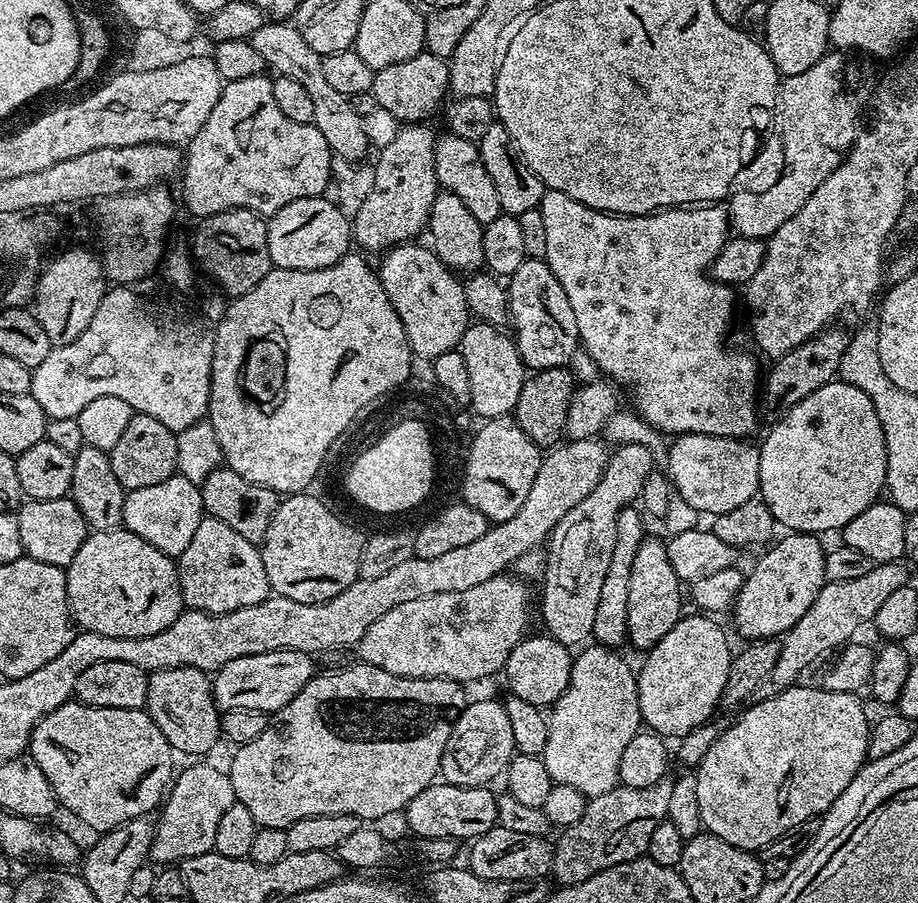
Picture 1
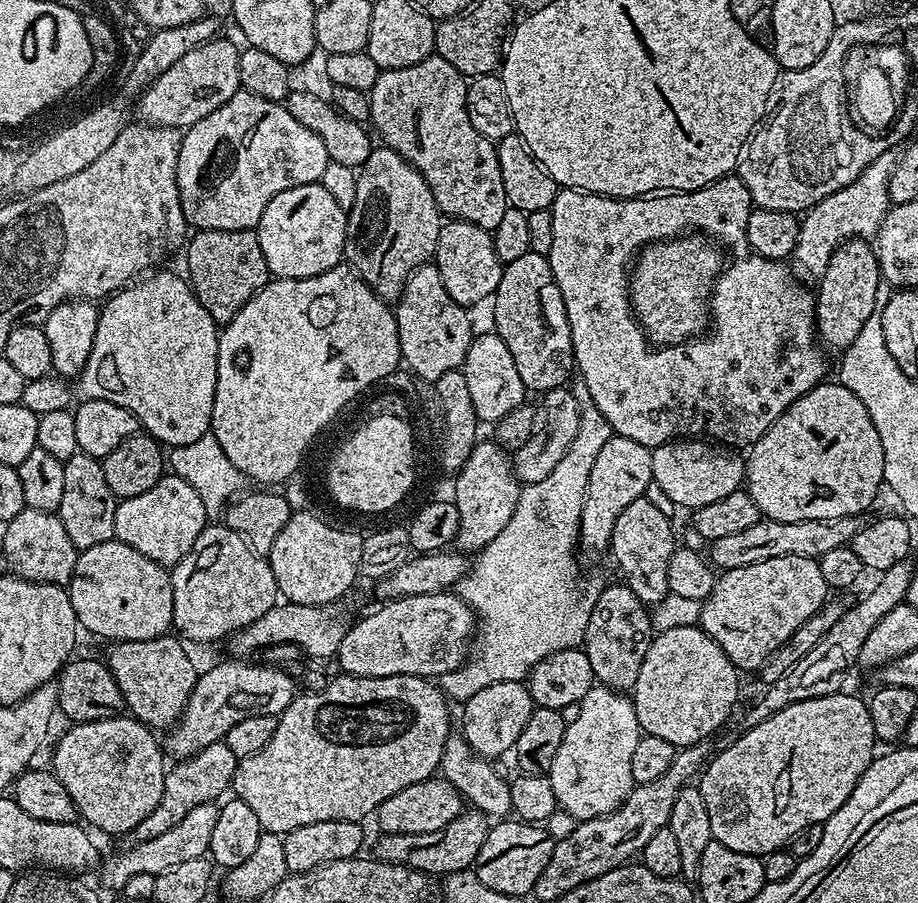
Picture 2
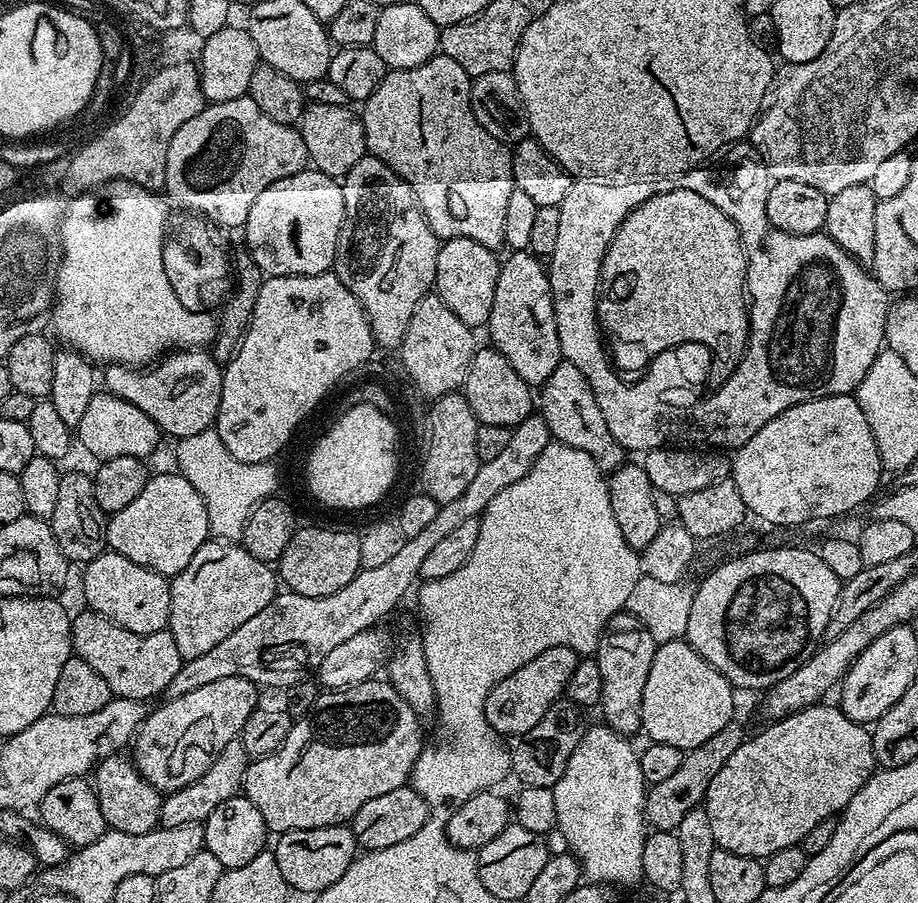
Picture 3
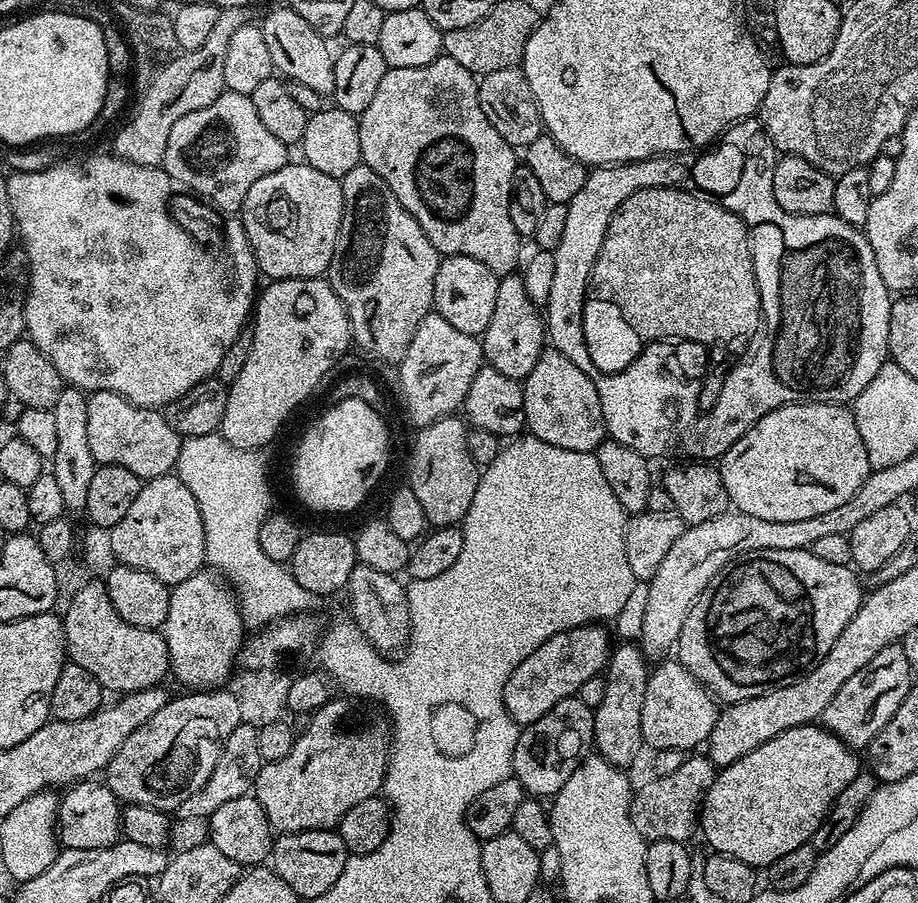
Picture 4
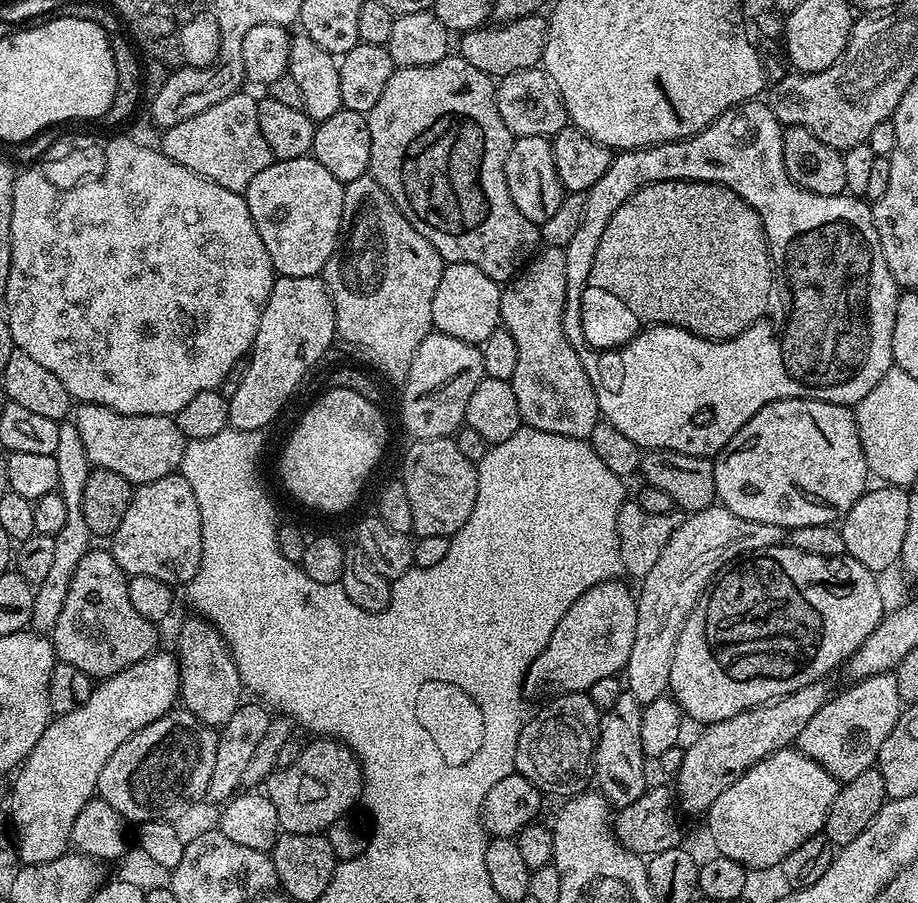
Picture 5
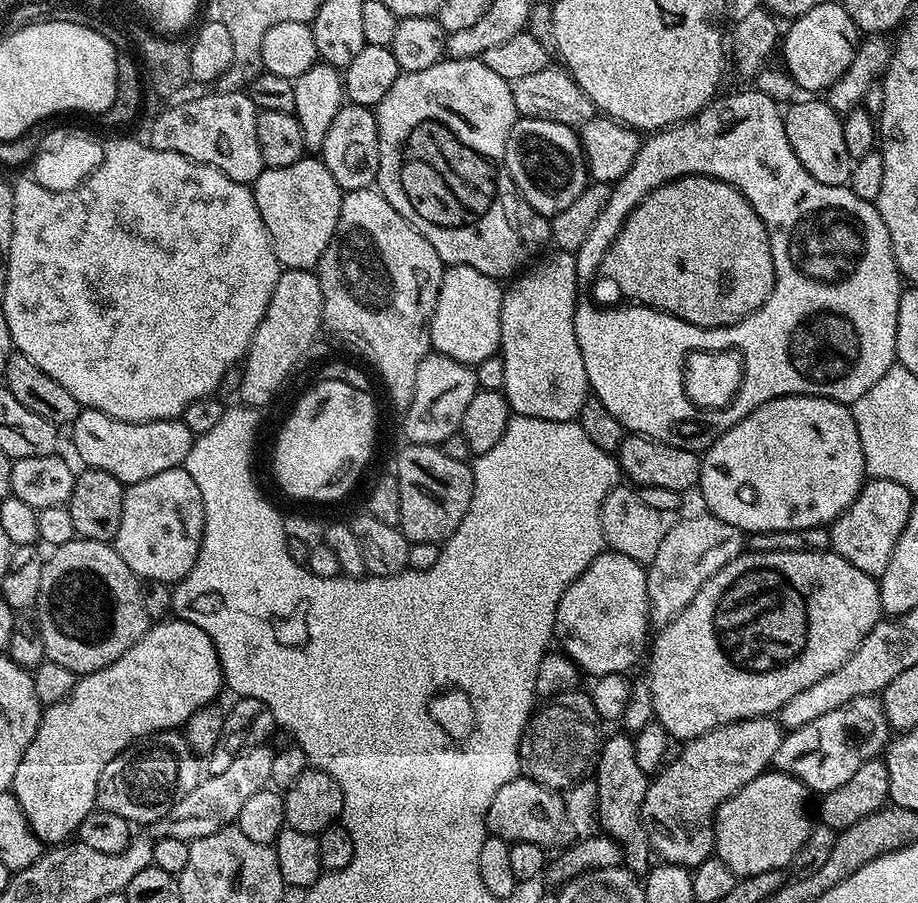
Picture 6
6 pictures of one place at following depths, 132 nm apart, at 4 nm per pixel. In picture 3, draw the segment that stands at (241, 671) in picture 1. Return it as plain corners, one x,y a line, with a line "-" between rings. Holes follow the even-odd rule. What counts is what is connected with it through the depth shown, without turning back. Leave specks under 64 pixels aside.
218,678
218,682
210,682
210,686
190,690
190,694
182,694
182,698
165,699
164,704
158,705
153,712
151,709
134,737
134,763
142,778
161,794
177,792
190,786
190,782
202,778
220,751
239,737
242,726
246,726
246,718
250,718
252,711
258,707
256,692
257,685
251,684
246,678

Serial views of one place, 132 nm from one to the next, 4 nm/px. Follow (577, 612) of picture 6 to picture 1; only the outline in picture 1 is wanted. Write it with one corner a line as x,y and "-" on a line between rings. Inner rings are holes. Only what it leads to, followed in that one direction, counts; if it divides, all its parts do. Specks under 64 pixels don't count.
475,700
462,710
450,742
442,754
440,776
445,784
457,784
463,788
482,788
491,785
496,775
503,773
516,752
514,730
510,730
510,714
497,700

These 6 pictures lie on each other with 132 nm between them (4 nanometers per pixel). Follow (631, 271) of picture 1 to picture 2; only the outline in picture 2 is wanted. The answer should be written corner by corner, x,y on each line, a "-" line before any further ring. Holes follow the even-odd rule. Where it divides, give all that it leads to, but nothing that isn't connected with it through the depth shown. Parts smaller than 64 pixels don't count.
729,179
719,181
718,188
726,192
725,200
710,197
709,189
696,192
677,192
675,194
653,194
635,196
629,200
618,200
614,196
599,196
596,192
577,192
574,188
557,191
552,203
554,218
554,242
550,245
550,271
554,274
554,282
558,290
562,290
562,302
566,306
566,318
570,322
570,338
572,353
576,359
574,365
578,376
584,379
588,387
587,399
602,410
602,418
610,422
613,433
622,438
634,439
642,446
653,449
660,444
668,443
668,434
674,426
674,418
682,414
682,410
702,408
710,414
714,432
726,438
726,446
756,443
766,430
787,408
802,394
816,387
825,379
824,356
819,347
814,350
800,350
800,354
792,354
792,366
788,360
778,360
778,354
770,350
770,332
760,332
760,294
770,292
786,292
786,284
790,286
797,280
791,267
778,260
767,260
755,254
740,256
729,263
716,280
718,296
724,299
720,308
720,329
713,336
701,335
699,338
685,340
683,344
670,344
655,349
656,358
644,362
644,372
640,374
638,388
642,392
620,392
620,350
624,350
624,334
644,334
640,323
632,315
632,301
628,299
628,281
630,269
641,248
655,244
657,240
671,240
678,236
699,230
709,237
720,236
719,243
725,249
738,248
745,251
746,222
753,207
749,191
741,181
733,179
730,188

